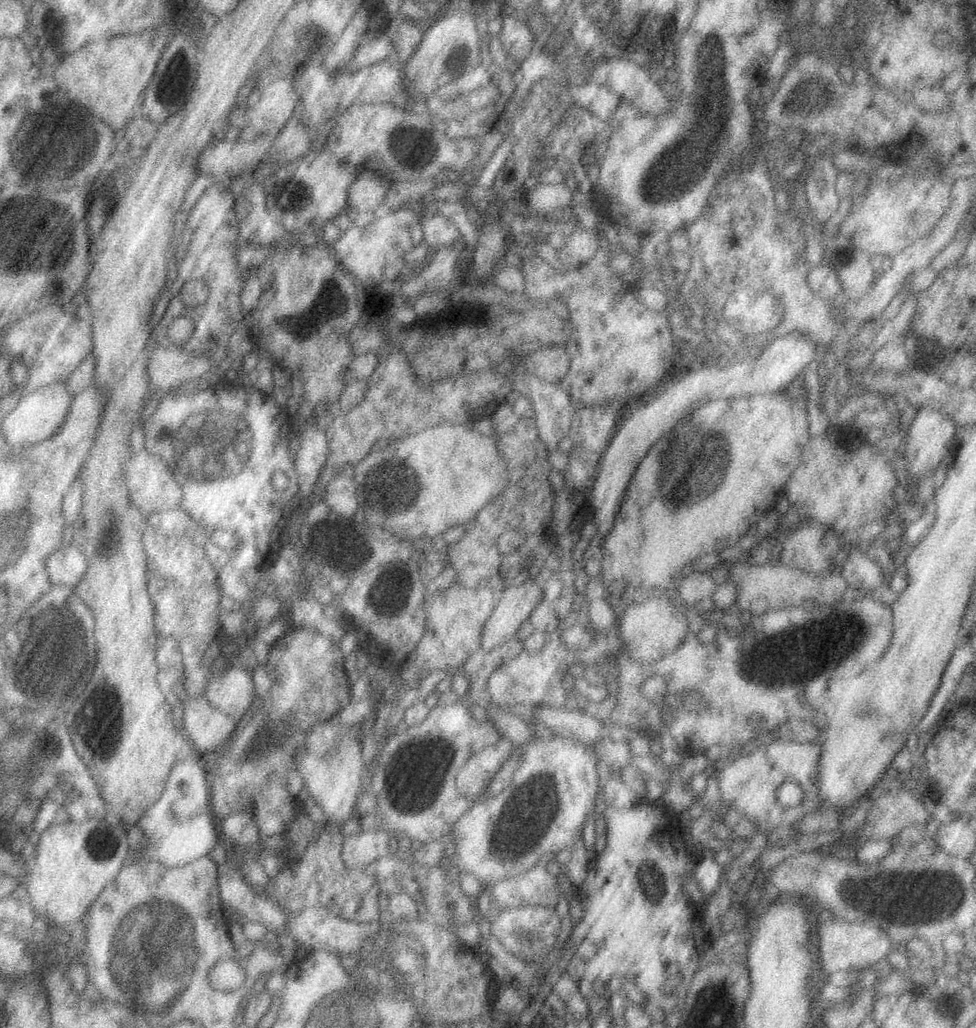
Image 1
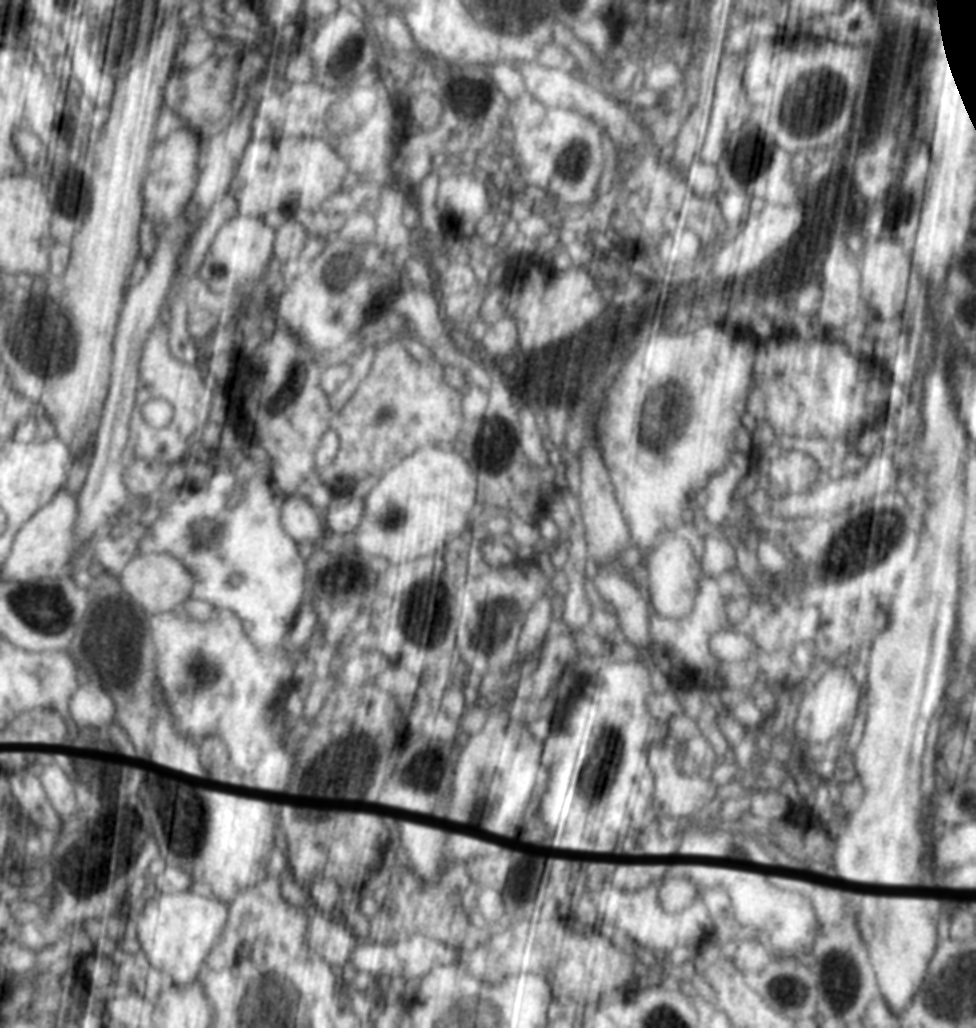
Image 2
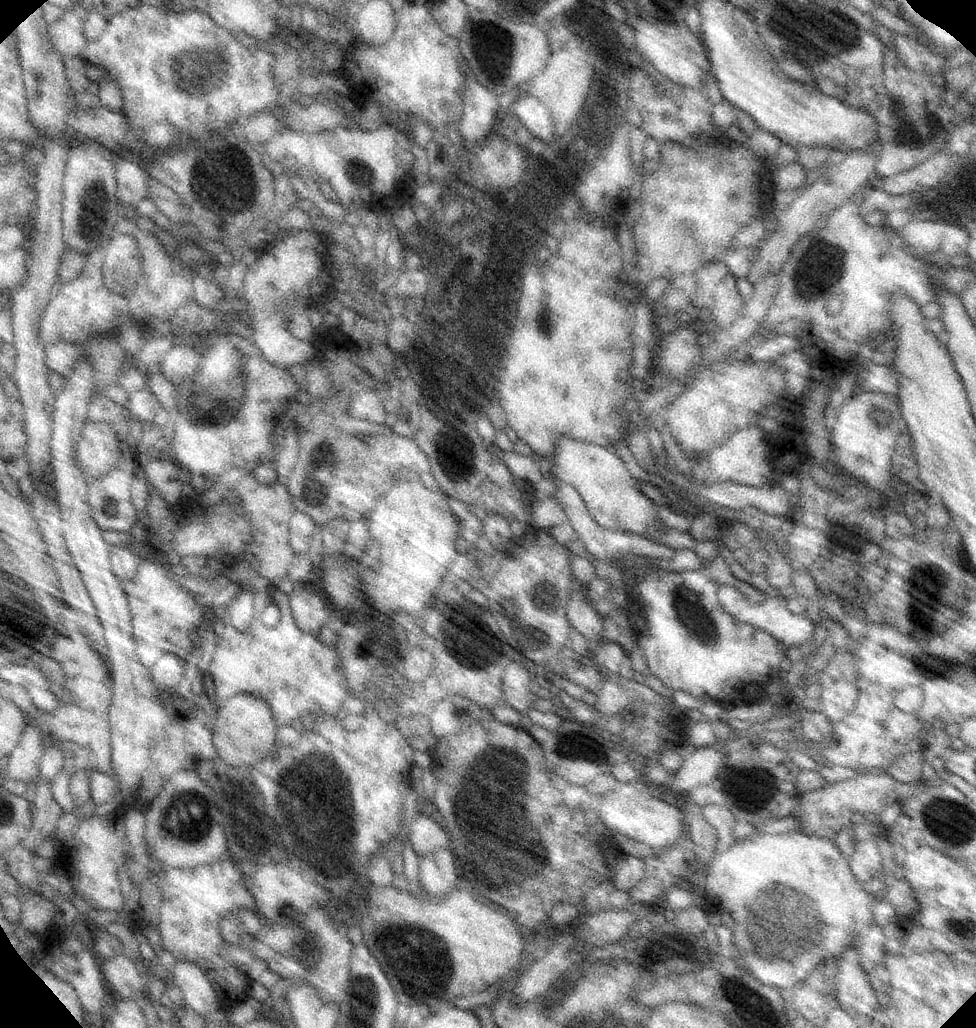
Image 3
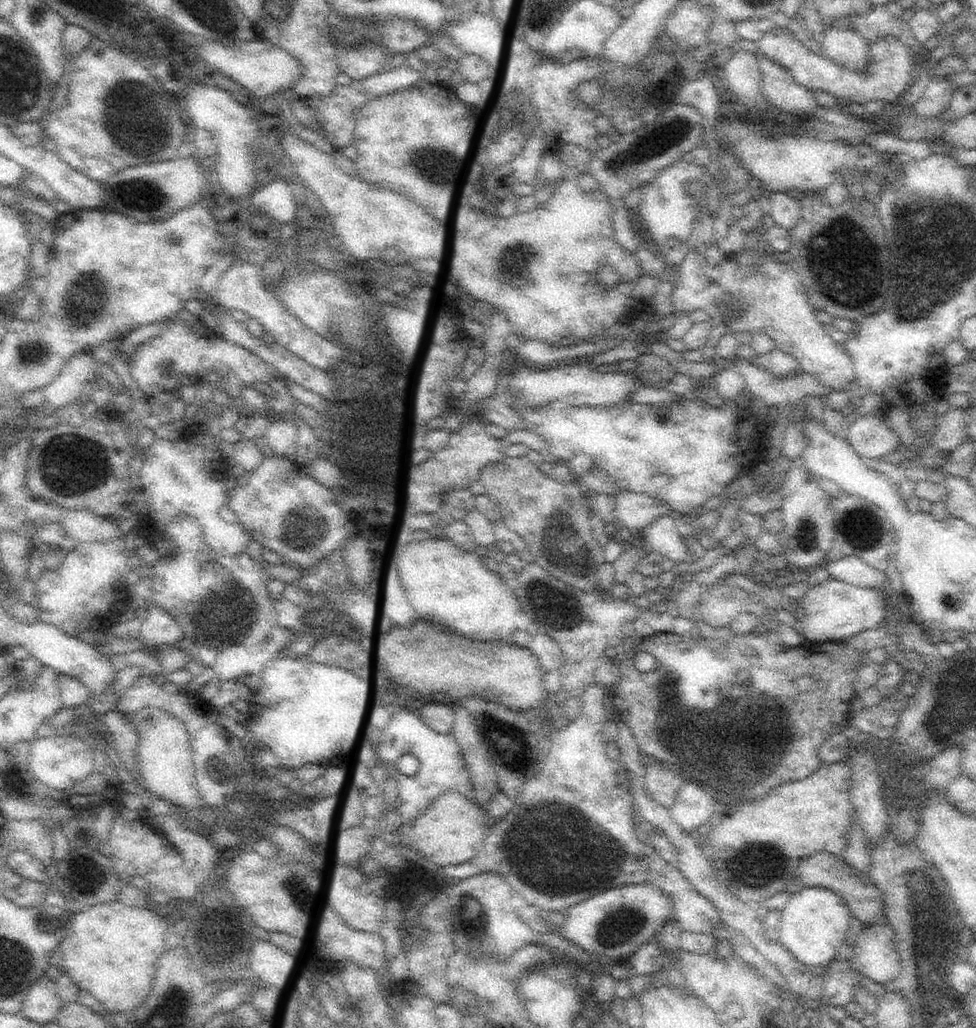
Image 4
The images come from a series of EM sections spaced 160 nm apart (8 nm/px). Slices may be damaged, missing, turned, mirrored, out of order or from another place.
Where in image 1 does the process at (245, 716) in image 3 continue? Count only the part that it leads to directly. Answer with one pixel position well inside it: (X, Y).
(152, 490)

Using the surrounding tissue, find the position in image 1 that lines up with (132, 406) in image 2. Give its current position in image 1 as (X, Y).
(174, 292)

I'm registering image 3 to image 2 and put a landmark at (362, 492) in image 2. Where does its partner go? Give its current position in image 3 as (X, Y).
(354, 552)

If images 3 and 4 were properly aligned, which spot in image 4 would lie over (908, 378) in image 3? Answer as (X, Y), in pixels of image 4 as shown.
(683, 139)

